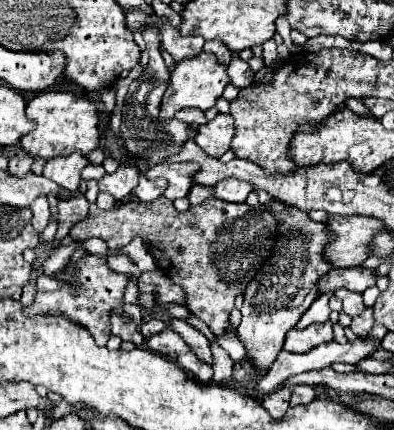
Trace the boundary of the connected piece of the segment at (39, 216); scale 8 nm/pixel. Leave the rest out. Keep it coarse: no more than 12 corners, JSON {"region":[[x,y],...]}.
{"region":[[47,199],[33,201],[31,223],[41,233],[51,215]]}

